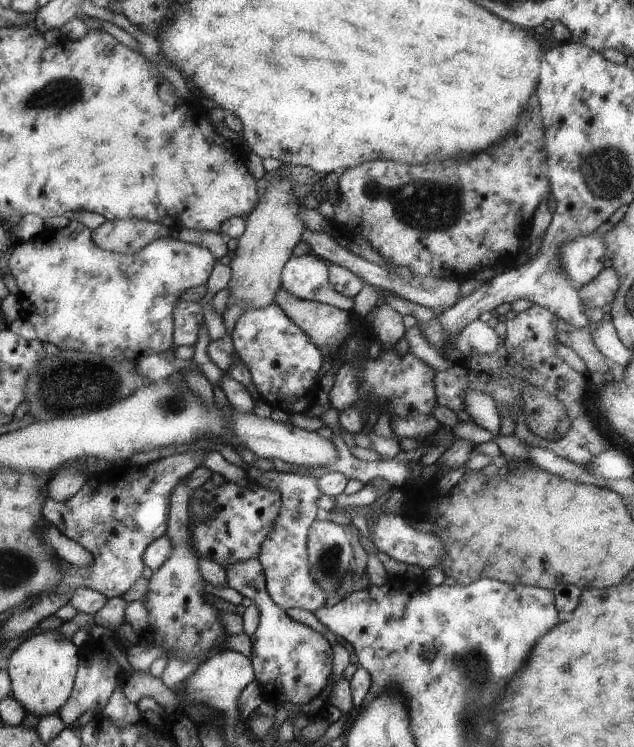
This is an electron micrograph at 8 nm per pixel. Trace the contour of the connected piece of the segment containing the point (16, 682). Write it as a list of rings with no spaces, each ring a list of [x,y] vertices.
[[[48,630],[22,643],[12,654],[8,670],[13,678],[13,694],[26,705],[28,712],[44,718],[59,714],[72,698],[77,685],[79,668],[83,663],[82,653],[65,633]]]

